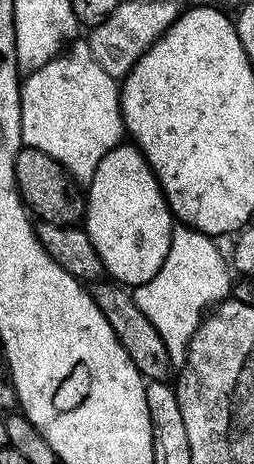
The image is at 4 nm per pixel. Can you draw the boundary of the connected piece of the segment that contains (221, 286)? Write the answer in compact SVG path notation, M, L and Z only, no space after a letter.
M174 226L171 249L159 273L155 273L151 281L134 287L131 291L135 305L143 309L147 321L151 321L159 337L163 337L163 345L167 345L167 353L177 369L184 367L185 360L189 358L189 342L193 340L193 334L201 328L201 320L210 308L230 294L231 267L226 256L224 259L220 249L213 243L216 242L210 236L194 227Z

